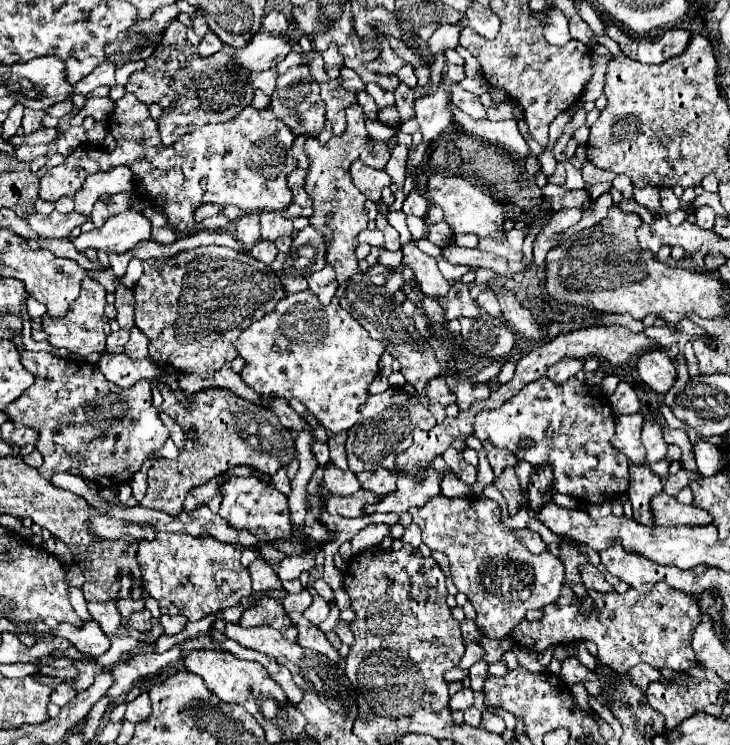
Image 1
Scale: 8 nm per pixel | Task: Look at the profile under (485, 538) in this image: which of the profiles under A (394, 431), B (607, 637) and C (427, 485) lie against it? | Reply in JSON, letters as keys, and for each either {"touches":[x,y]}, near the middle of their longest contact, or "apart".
{"A":"apart","B":{"touches":[558,597]},"C":{"touches":[423,504]}}

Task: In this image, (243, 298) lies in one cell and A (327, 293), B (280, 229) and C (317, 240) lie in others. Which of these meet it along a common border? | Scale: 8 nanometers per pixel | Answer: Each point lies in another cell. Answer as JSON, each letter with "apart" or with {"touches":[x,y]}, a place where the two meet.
{"A":"apart","B":"apart","C":{"touches":[279,279]}}

